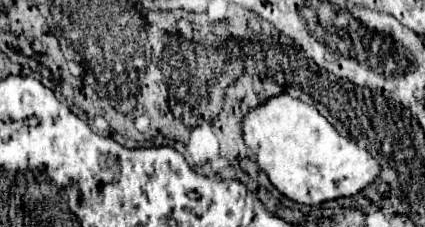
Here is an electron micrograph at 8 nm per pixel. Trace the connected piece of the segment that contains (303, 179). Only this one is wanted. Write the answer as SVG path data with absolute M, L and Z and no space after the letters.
M278 95L268 99L262 107L256 107L244 117L244 141L254 153L258 167L268 175L270 183L288 199L302 205L320 205L340 197L352 197L370 187L380 175L380 163L354 141L342 137L312 105L292 99L290 95Z

